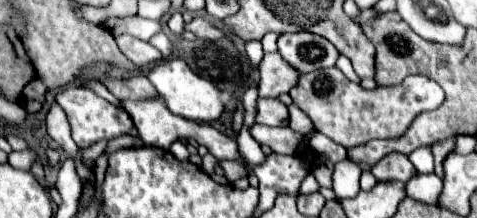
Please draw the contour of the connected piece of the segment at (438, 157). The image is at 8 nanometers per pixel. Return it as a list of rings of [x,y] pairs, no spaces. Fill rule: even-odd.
[[[448,138],[444,141],[438,142],[432,146],[432,154],[434,157],[434,172],[439,177],[443,178],[443,161],[445,160],[447,154],[453,151],[455,147],[455,138]]]

